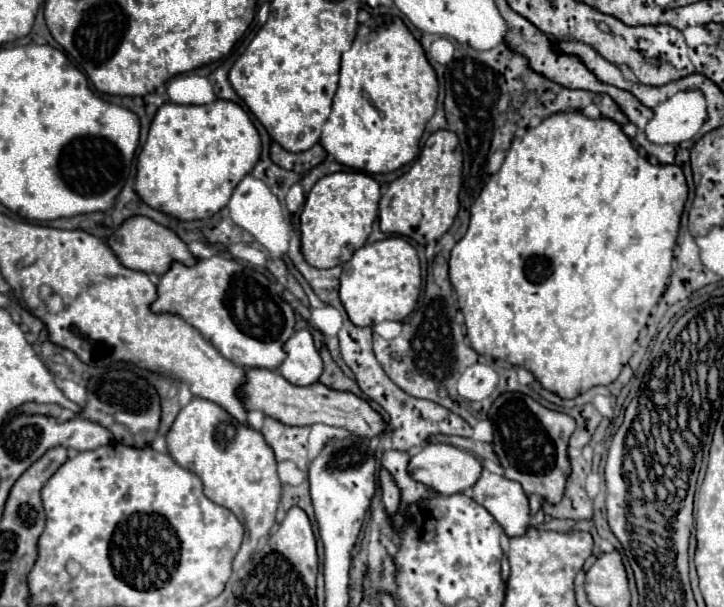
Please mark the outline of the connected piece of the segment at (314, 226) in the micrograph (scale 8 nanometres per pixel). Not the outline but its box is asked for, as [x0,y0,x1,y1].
[301,172,381,268]

